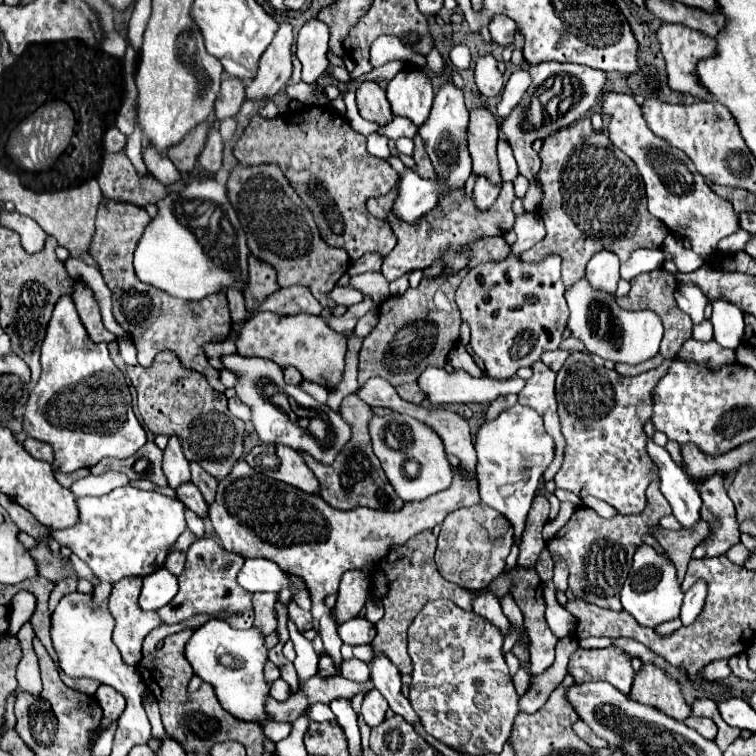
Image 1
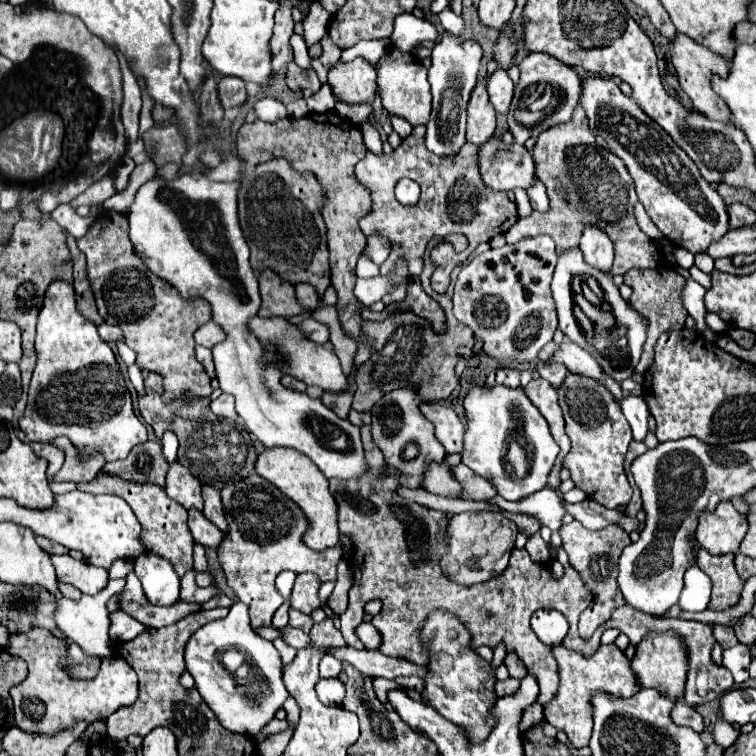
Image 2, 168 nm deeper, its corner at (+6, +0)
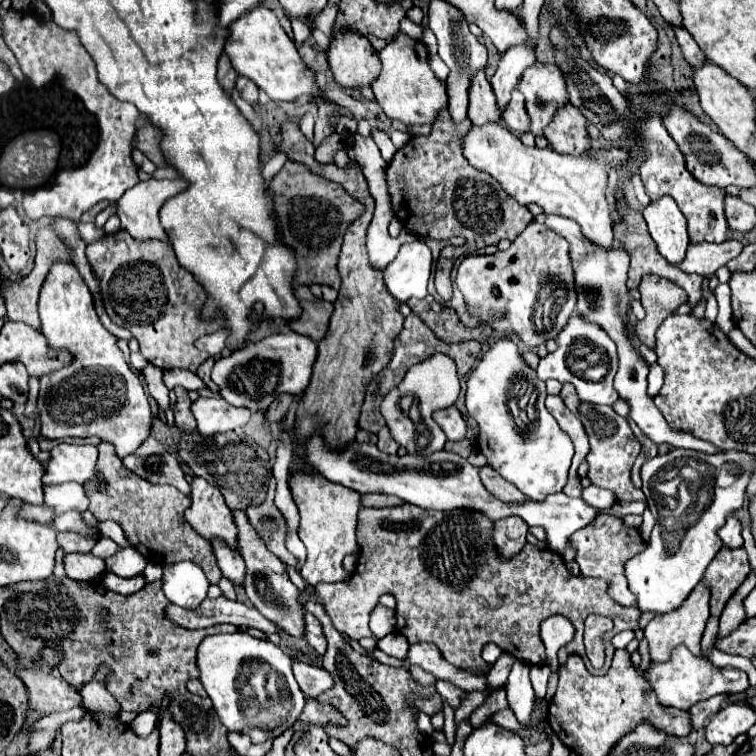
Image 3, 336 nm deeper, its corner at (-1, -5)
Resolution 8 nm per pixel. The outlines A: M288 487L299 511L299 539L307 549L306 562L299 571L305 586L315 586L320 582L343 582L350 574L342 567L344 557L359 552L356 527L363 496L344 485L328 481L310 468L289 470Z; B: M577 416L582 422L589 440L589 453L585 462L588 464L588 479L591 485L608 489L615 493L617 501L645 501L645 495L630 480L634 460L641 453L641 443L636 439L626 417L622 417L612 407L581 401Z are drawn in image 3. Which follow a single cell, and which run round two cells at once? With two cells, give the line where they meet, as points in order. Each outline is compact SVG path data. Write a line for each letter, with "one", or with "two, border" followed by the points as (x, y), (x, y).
A: one
B: one

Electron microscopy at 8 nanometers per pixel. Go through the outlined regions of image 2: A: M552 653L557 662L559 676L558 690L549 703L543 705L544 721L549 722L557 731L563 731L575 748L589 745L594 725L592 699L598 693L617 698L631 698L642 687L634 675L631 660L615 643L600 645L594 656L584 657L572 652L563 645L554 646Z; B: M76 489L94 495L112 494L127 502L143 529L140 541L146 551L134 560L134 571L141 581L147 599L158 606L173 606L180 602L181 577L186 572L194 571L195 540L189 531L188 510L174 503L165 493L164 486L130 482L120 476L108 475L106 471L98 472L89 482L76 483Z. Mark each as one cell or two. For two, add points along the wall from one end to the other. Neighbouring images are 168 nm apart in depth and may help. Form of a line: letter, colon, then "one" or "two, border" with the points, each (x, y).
A: one
B: two, border (146, 551), (161, 555), (167, 559), (180, 577)

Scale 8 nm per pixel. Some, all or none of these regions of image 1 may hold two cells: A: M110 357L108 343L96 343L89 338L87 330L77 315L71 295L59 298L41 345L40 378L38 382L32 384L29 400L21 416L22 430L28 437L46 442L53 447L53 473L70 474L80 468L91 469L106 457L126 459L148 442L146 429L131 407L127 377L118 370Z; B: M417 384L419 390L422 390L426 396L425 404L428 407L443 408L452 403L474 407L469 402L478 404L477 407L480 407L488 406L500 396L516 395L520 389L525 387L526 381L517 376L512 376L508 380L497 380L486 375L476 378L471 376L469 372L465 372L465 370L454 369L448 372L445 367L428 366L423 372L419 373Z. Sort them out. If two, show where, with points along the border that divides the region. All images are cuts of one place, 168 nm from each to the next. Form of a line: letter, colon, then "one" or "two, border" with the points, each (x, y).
A: one
B: one

